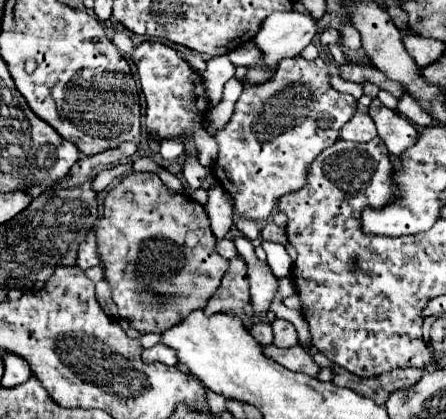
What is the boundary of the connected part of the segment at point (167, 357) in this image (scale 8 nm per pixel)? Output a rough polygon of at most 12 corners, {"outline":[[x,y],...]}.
{"outline":[[165,343],[143,351],[145,363],[177,365],[177,355]]}

